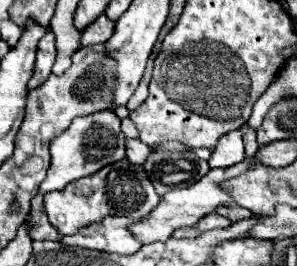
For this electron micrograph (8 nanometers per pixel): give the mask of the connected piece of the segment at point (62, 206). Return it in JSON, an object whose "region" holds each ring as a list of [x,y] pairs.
{"region":[[[128,159],[106,165],[92,177],[84,177],[80,181],[72,181],[64,191],[52,191],[44,195],[44,209],[50,223],[60,231],[60,235],[70,235],[90,225],[94,221],[102,221],[106,215],[126,215],[132,219],[144,219],[160,201],[152,181],[148,179],[142,165],[134,165]]]}

